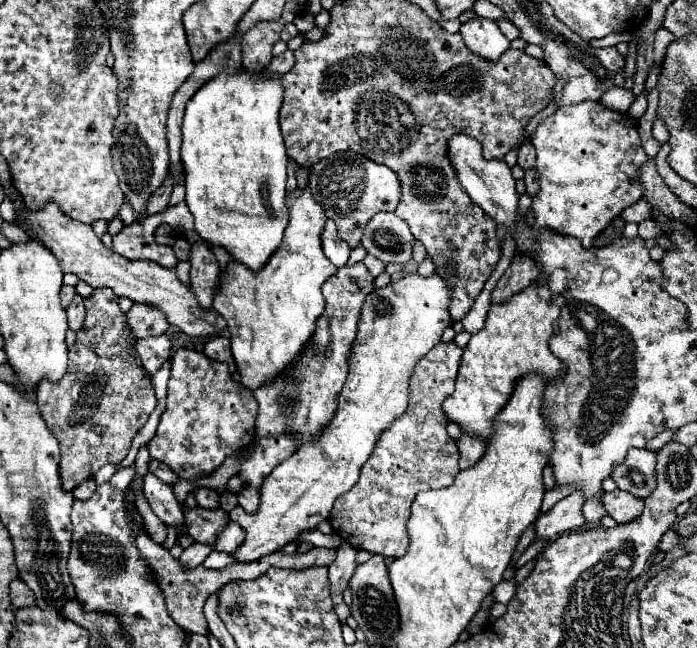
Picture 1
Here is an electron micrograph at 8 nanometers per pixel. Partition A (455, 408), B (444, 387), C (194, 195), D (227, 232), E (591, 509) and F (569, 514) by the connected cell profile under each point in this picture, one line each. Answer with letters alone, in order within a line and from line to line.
A
B
C D
E
F

